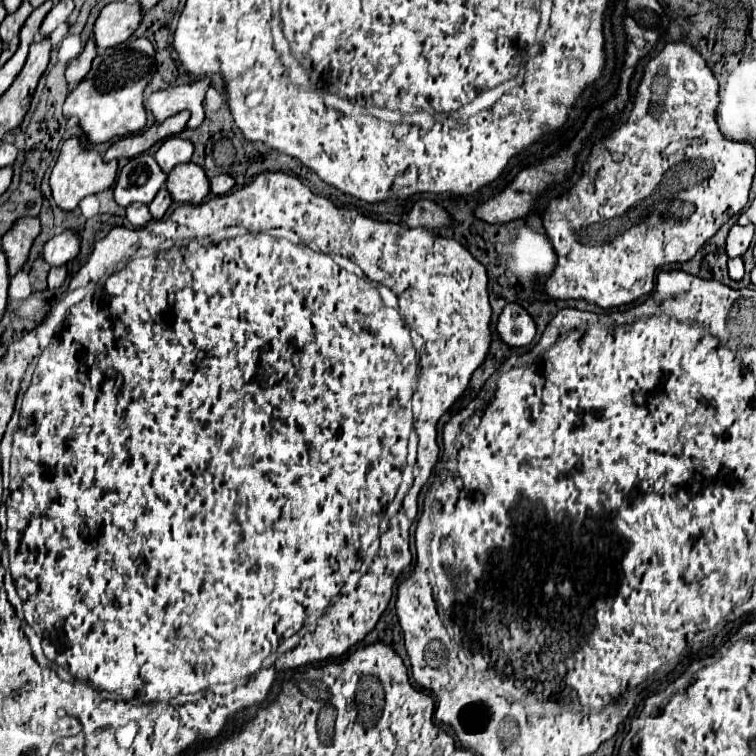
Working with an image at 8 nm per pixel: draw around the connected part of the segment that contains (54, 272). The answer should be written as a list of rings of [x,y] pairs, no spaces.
[[[58,266],[58,268],[52,268],[50,274],[48,274],[48,288],[54,290],[54,288],[60,288],[66,280],[66,266]]]

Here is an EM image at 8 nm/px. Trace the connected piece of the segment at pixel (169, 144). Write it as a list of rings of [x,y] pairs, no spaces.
[[[174,136],[174,138],[168,138],[158,148],[158,152],[156,152],[154,158],[156,158],[158,166],[162,168],[162,172],[168,174],[174,166],[184,164],[184,162],[190,162],[192,152],[194,152],[194,146],[188,140],[182,140],[180,136]]]

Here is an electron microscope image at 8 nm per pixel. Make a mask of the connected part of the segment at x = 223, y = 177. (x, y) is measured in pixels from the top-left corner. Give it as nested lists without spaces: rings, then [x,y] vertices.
[[[220,174],[220,176],[216,176],[216,178],[210,180],[210,190],[212,190],[212,194],[216,194],[216,196],[228,194],[228,192],[232,190],[232,186],[234,186],[234,178],[228,176],[228,174]]]

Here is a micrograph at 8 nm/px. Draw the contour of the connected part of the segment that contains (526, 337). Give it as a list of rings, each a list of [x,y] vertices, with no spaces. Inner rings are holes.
[[[508,304],[496,322],[500,340],[512,348],[528,346],[536,334],[536,324],[520,304]]]

